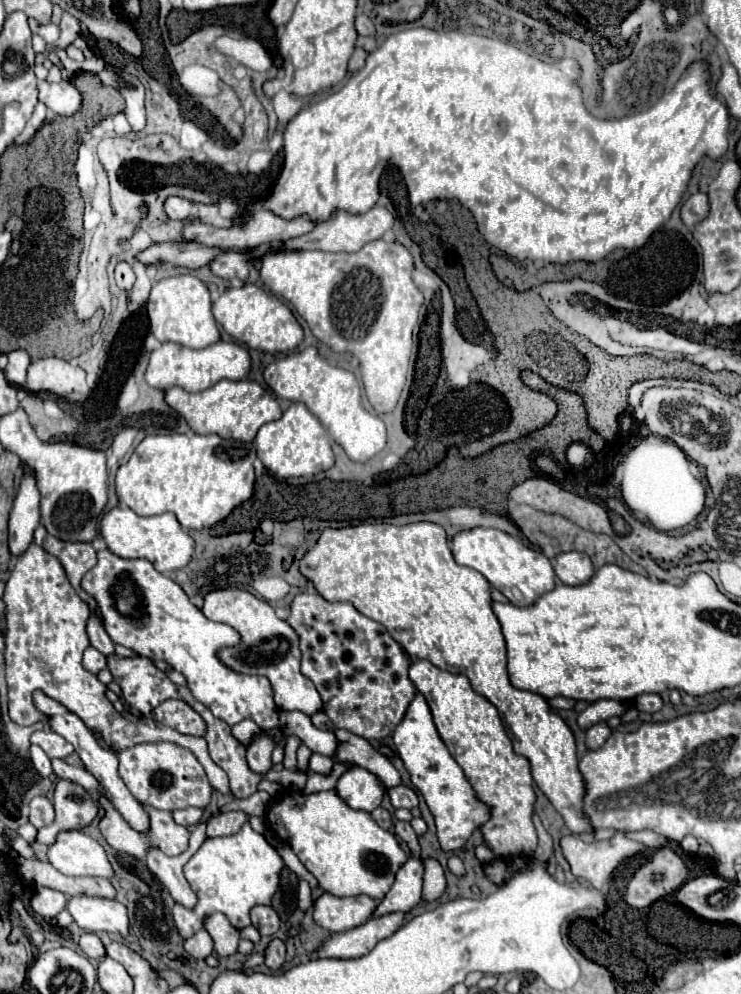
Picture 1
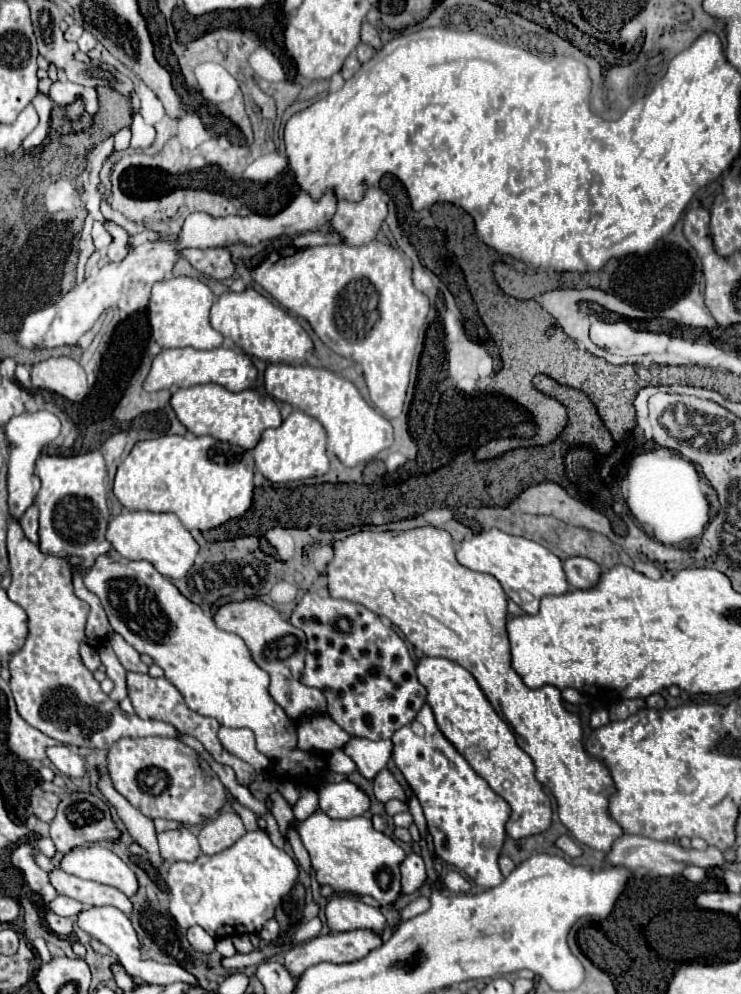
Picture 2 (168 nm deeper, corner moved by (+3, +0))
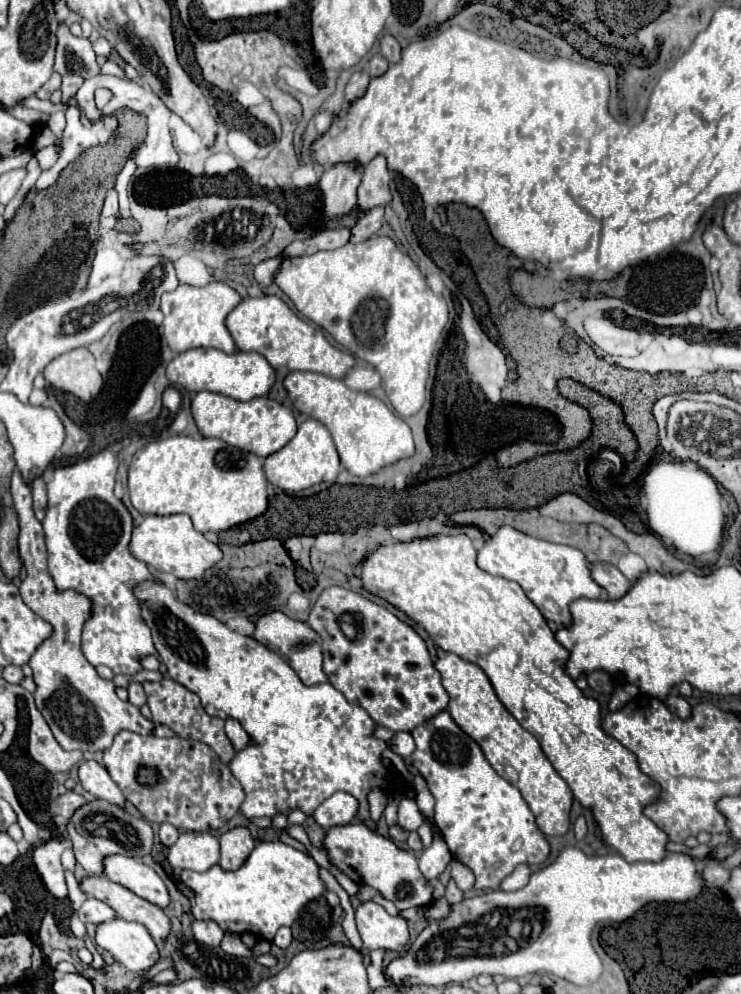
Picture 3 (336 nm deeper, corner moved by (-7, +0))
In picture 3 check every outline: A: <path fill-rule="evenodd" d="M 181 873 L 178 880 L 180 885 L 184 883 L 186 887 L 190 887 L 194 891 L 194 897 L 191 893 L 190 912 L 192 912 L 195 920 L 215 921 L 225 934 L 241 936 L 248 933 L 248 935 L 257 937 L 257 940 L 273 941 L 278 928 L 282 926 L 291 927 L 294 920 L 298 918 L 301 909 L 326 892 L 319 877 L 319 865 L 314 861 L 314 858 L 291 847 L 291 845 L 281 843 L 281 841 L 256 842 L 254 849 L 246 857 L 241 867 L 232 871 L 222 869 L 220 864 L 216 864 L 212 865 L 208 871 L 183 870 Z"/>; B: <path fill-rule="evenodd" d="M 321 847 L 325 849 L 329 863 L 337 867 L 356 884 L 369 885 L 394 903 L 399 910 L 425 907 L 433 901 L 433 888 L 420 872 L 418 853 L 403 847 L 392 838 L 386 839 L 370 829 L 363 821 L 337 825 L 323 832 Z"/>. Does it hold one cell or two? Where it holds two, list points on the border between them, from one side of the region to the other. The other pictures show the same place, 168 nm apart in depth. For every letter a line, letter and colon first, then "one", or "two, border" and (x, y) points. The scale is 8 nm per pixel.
A: one
B: one

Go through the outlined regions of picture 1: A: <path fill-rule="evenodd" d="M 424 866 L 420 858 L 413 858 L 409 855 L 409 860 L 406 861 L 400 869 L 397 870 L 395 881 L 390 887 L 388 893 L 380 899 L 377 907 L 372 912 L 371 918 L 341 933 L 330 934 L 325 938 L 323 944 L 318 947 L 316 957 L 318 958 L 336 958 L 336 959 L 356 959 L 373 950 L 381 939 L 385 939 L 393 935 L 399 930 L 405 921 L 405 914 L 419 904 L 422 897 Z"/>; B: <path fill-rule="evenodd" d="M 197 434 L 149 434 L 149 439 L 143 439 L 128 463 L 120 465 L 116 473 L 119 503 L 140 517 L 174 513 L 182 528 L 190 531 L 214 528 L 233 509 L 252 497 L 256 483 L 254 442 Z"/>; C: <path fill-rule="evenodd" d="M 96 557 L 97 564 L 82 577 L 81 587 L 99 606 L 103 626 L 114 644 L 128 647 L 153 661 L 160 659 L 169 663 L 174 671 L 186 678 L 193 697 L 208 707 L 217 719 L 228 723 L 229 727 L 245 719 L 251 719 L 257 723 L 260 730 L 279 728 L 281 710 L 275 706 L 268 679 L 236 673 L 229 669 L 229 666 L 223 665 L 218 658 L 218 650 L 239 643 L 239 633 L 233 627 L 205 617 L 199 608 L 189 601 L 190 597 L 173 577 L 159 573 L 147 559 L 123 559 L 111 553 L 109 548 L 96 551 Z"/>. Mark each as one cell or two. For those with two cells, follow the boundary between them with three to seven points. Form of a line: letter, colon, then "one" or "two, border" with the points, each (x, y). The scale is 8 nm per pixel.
A: two, border (404, 914), (401, 911), (395, 911), (371, 918)
B: one
C: one

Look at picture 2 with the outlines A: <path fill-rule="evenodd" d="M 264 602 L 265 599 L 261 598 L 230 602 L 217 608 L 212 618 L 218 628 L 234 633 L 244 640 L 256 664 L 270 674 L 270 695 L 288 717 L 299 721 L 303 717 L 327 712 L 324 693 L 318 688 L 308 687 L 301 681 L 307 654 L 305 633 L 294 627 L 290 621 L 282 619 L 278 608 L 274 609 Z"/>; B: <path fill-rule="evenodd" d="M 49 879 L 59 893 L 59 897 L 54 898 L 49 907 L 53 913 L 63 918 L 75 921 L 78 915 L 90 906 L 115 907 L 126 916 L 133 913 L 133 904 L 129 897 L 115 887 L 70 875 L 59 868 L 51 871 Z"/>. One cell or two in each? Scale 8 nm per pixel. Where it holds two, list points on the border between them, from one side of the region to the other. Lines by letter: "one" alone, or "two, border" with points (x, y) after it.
A: one
B: two, border (59, 895), (63, 894), (74, 898), (85, 907)

